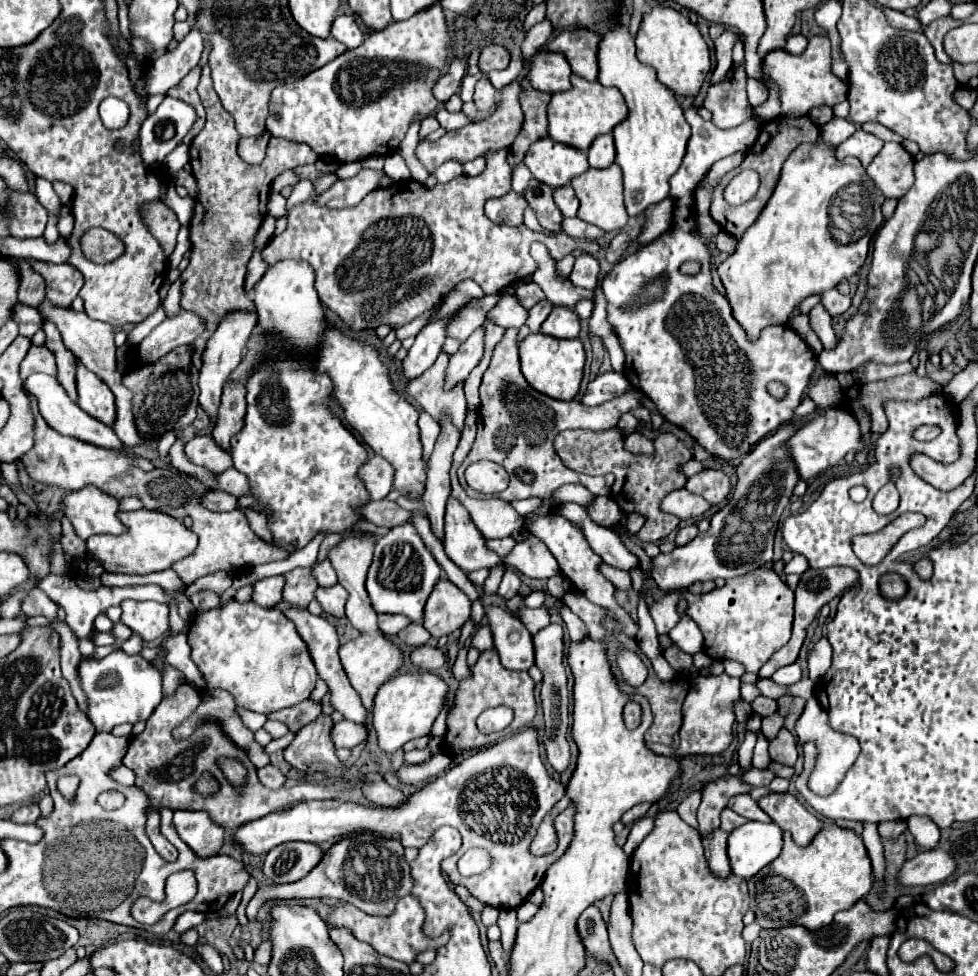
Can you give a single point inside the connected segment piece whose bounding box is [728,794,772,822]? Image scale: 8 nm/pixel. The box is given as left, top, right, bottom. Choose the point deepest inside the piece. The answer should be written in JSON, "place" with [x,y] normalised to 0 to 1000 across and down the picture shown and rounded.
{"place":[760,824]}

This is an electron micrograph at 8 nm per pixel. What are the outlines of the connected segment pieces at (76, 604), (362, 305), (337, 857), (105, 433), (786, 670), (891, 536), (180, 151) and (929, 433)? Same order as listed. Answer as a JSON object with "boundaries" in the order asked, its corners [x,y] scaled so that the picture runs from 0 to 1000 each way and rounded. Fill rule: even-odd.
{"boundaries":[[[[51,588],[47,594],[43,594],[41,598],[39,598],[39,602],[43,605],[43,607],[47,607],[49,609],[49,613],[57,619],[57,621],[61,621],[61,623],[65,623],[65,627],[67,627],[67,639],[76,645],[76,650],[80,652],[80,656],[84,656],[84,654],[88,654],[92,648],[94,648],[94,637],[96,637],[96,633],[102,629],[102,627],[106,627],[106,625],[110,625],[112,621],[121,621],[125,615],[160,615],[160,617],[166,617],[166,619],[172,619],[172,609],[164,602],[164,600],[160,600],[160,598],[147,598],[147,600],[127,600],[127,602],[115,602],[115,600],[100,600],[98,605],[86,605],[86,602],[82,602],[80,598],[78,598],[78,594],[76,592],[72,592],[72,590],[55,590],[55,588]]],[[[511,152],[505,156],[497,156],[497,172],[489,180],[468,180],[456,189],[446,189],[444,193],[436,193],[425,184],[409,184],[401,186],[395,193],[384,193],[374,199],[372,205],[362,213],[333,213],[323,209],[321,205],[313,205],[301,211],[294,219],[294,234],[286,242],[280,242],[270,254],[270,266],[274,273],[284,266],[301,264],[313,266],[323,279],[323,299],[331,314],[342,318],[350,330],[360,338],[376,338],[384,336],[393,328],[397,330],[399,311],[401,311],[401,336],[409,336],[440,318],[452,303],[456,303],[468,289],[476,285],[485,285],[495,301],[507,301],[515,293],[524,291],[526,285],[540,283],[548,279],[546,264],[542,262],[544,248],[558,250],[564,266],[575,266],[589,254],[589,246],[577,240],[556,240],[538,234],[511,232],[497,223],[495,207],[503,201],[513,201],[524,195],[524,172],[517,166],[519,152]]],[[[366,855],[364,859],[362,857],[354,857],[350,861],[346,861],[344,865],[339,865],[339,869],[331,875],[331,879],[327,881],[325,887],[321,887],[317,891],[317,895],[313,895],[309,902],[305,904],[299,904],[299,906],[272,906],[272,908],[264,908],[262,916],[258,918],[256,926],[252,928],[252,938],[255,944],[262,943],[262,934],[266,932],[266,928],[270,928],[272,924],[276,924],[278,920],[276,918],[282,918],[282,922],[305,922],[305,920],[344,920],[344,922],[350,922],[350,924],[358,924],[362,926],[364,930],[368,930],[370,934],[374,936],[384,936],[384,939],[395,939],[399,934],[403,934],[403,928],[405,924],[411,920],[411,918],[417,918],[419,916],[419,910],[423,908],[423,902],[419,898],[419,887],[417,883],[413,881],[413,869],[407,861],[403,859],[391,859],[391,857],[384,857],[384,855]],[[358,879],[370,879],[370,883],[376,883],[376,893],[372,898],[366,898],[362,891],[360,891],[360,885],[358,885]]],[[[35,381],[31,383],[27,389],[25,389],[25,400],[31,402],[33,406],[37,406],[39,410],[39,418],[41,418],[41,424],[43,428],[51,434],[51,439],[55,439],[57,443],[65,445],[65,447],[76,447],[80,451],[86,451],[86,453],[92,453],[92,455],[100,455],[104,459],[125,459],[125,453],[121,451],[121,447],[117,445],[117,441],[104,432],[100,432],[98,428],[94,428],[92,424],[88,424],[84,418],[80,418],[78,412],[74,412],[65,398],[59,393],[59,389],[55,385],[47,385],[43,381]]],[[[812,678],[812,680],[806,680],[806,682],[798,684],[798,686],[793,686],[791,693],[789,693],[789,697],[791,697],[793,701],[798,701],[798,703],[808,703],[808,701],[814,701],[814,699],[818,697],[818,693],[820,693],[820,686],[818,686],[818,682]]],[[[924,525],[920,527],[916,533],[912,533],[912,537],[908,537],[906,541],[902,541],[902,545],[894,545],[894,547],[877,547],[873,549],[873,557],[871,564],[873,568],[885,576],[888,580],[898,578],[910,564],[912,559],[933,541],[943,539],[947,533],[943,527],[935,527],[935,525]]],[[[186,147],[181,152],[179,152],[167,165],[168,172],[174,178],[179,178],[188,170],[193,167],[194,158],[193,150]]],[[[944,435],[939,439],[939,441],[935,441],[935,449],[937,451],[955,451],[957,447],[961,445],[961,439],[959,436],[952,436],[952,435]]]]}

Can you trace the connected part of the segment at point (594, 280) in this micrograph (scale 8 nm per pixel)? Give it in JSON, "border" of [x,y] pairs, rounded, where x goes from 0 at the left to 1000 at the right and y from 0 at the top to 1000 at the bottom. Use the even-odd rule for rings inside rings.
{"border":[[[595,260],[593,264],[589,264],[587,277],[583,281],[583,289],[591,295],[607,297],[611,291],[611,283],[613,283],[613,270],[611,270],[609,262]]]}

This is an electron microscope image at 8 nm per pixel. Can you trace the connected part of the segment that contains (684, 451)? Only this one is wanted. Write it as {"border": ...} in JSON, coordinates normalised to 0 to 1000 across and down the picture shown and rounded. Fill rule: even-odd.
{"border":[[[632,439],[616,441],[616,443],[601,443],[601,441],[579,441],[573,443],[571,449],[566,449],[569,465],[575,469],[575,473],[591,484],[599,484],[599,480],[609,480],[613,486],[626,484],[630,488],[630,494],[626,498],[626,510],[632,514],[636,525],[654,525],[661,529],[661,537],[650,547],[658,555],[673,555],[675,551],[683,549],[693,537],[693,529],[689,527],[677,527],[675,514],[681,506],[699,500],[701,488],[695,486],[691,480],[703,471],[708,471],[708,463],[689,447],[689,445],[675,445],[669,451],[671,465],[644,465],[638,459],[638,445]]]}

